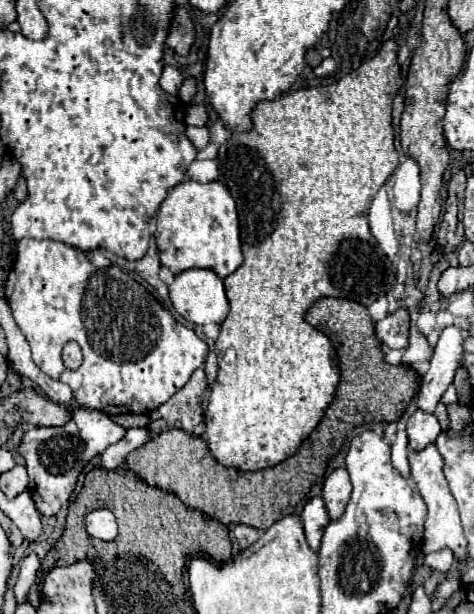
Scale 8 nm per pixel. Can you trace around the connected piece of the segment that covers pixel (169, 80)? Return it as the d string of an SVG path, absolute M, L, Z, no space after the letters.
M164 66L164 72L162 72L162 76L160 76L160 86L162 86L168 94L178 94L182 82L184 82L184 78L182 78L182 74L180 74L178 68L174 68L174 66Z

